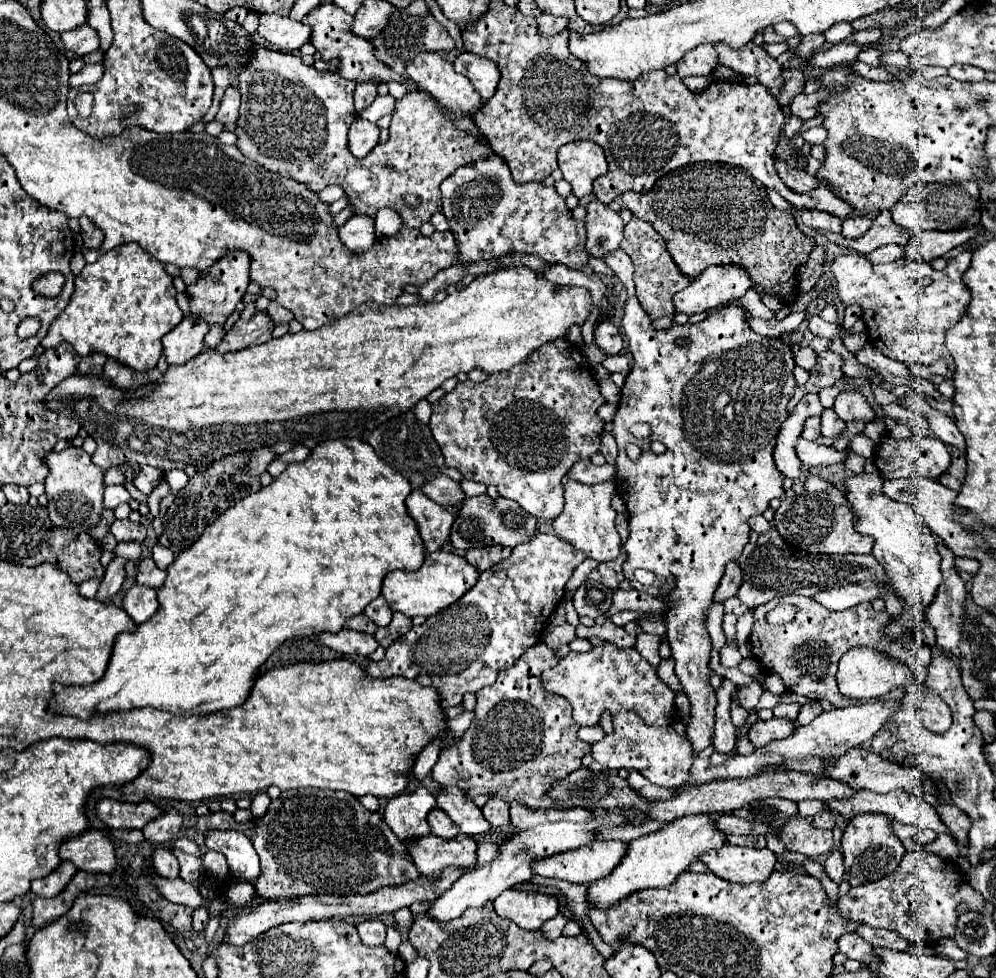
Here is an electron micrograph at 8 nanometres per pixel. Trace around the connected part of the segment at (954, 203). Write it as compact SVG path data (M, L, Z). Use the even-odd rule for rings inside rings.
M964 182L962 186L946 186L946 184L918 184L912 186L904 198L890 210L892 220L910 230L958 230L958 228L972 228L980 224L980 188L976 182ZM978 216L978 218L976 218Z

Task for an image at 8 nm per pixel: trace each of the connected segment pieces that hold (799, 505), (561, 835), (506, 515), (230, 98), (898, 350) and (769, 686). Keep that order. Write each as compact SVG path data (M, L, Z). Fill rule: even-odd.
M806 476L800 496L784 498L774 514L774 526L786 544L812 554L872 554L874 540L854 530L856 516L846 500L846 488L820 476Z
M590 808L594 820L586 822L586 824L574 824L574 822L554 822L554 824L540 824L536 828L528 828L528 830L520 830L512 836L508 836L506 840L502 840L500 848L498 848L498 856L490 862L484 864L482 868L470 870L466 874L460 876L460 880L456 880L452 884L450 890L446 890L442 896L438 896L432 902L432 908L428 910L428 914L438 920L438 922L448 922L458 918L466 908L472 906L482 906L488 900L494 900L500 892L512 888L514 884L520 882L528 882L532 878L532 864L536 860L542 858L550 858L568 850L576 850L582 848L584 844L590 844L598 838L598 832L602 828L614 828L618 824L642 824L646 820L650 820L648 816L644 816L644 812L640 808L612 808L612 810L604 810L604 808Z
M488 494L466 498L462 502L462 508L458 510L458 516L452 524L452 534L450 542L456 550L468 550L468 548L478 548L478 546L490 546L490 544L502 544L502 546L518 546L524 544L532 538L536 532L538 520L534 516L528 516L514 500L508 498L490 498Z
M230 86L226 88L224 92L224 98L220 102L220 110L216 114L214 120L218 120L220 124L230 124L230 122L236 122L238 118L238 108L240 108L240 92L236 86Z
M960 252L956 258L948 260L944 270L932 270L930 264L896 260L890 264L870 264L862 254L838 256L832 264L832 272L838 282L838 296L844 304L860 304L862 318L866 322L868 342L878 348L884 356L904 362L908 368L916 364L930 366L936 360L948 364L948 374L932 376L934 384L940 384L954 374L952 356L944 344L946 330L960 320L968 306L970 292L964 288L962 274L970 266L970 252ZM920 278L928 278L930 284L922 286Z
M768 674L768 676L764 678L764 688L766 688L768 692L776 694L776 696L780 696L780 694L784 694L784 692L787 691L783 681L780 680L778 676L774 676L774 674Z

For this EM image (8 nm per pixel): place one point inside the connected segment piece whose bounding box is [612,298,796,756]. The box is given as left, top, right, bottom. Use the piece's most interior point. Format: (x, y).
(717, 404)

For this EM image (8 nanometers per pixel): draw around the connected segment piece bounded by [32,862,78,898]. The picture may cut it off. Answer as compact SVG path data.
M62 862L50 876L34 880L32 882L32 892L42 896L42 898L52 898L52 896L60 894L66 888L66 884L74 878L76 872L78 872L78 868L74 864Z

